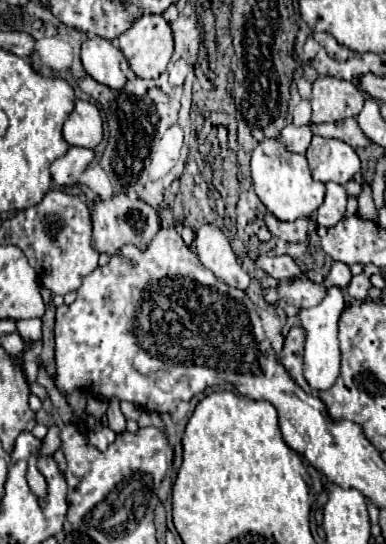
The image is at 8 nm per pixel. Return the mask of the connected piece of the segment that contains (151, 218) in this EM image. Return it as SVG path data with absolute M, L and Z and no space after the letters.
M124 192L114 194L110 200L96 200L90 206L90 212L92 212L92 226L94 226L92 244L98 252L106 252L110 256L124 244L134 244L138 248L146 248L160 228L156 210L140 198L132 200Z

